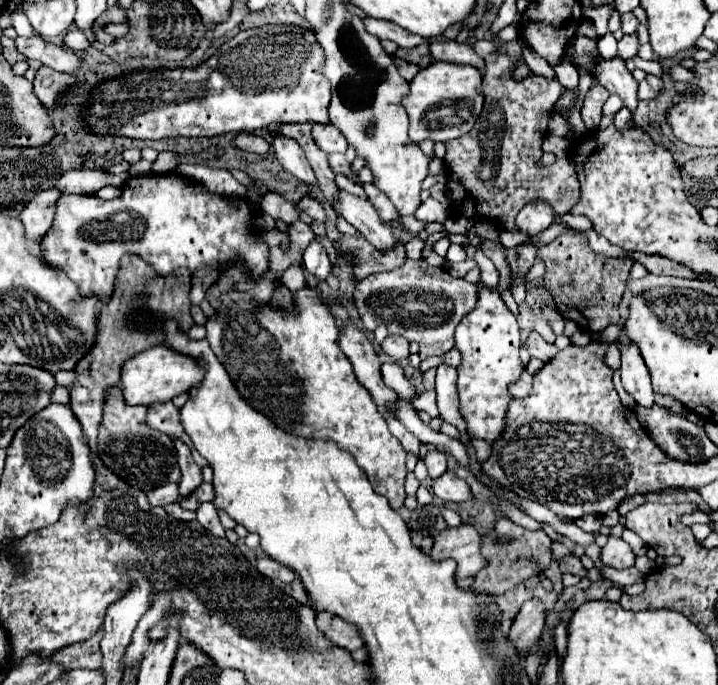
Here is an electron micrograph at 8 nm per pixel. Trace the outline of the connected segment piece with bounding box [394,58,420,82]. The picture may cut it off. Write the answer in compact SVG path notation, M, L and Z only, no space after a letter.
M394 58L394 62L396 62L396 68L398 68L400 76L402 76L406 82L410 82L410 80L420 72L420 68L418 68L416 64L410 64L410 62L406 62L406 60Z

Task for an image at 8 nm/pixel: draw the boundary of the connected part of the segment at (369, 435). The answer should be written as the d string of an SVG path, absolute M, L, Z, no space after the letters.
M300 290L292 294L294 308L298 314L284 316L282 312L270 310L270 306L256 306L256 302L246 294L228 294L220 298L222 310L216 320L206 322L206 338L216 358L224 364L228 376L232 378L238 394L254 406L254 410L262 412L276 426L280 426L286 434L308 438L308 440L332 440L340 450L346 450L354 456L356 464L366 472L376 494L388 498L390 508L398 510L404 506L406 490L404 478L406 470L406 450L402 444L390 434L384 416L374 406L370 392L354 378L354 370L342 348L338 346L338 328L328 306L320 300L316 290Z

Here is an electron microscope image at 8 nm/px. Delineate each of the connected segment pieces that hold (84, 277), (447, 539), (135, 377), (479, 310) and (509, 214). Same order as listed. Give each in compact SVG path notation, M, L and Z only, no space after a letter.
M174 172L166 174L146 174L132 176L124 186L122 194L112 200L102 200L98 196L68 194L58 200L54 222L40 242L42 260L64 272L84 296L96 296L100 304L114 296L116 274L120 270L120 260L124 254L136 254L146 260L156 274L170 274L176 268L188 268L192 274L198 268L224 270L230 264L240 264L248 278L264 278L270 270L270 246L262 240L254 222L262 214L256 204L246 198L226 198L222 194L210 192L202 182L188 180L186 176Z
M466 524L442 530L434 538L430 558L438 562L448 558L456 560L456 580L472 578L478 570L486 566L486 560L480 554L480 534Z
M154 346L140 354L136 354L130 362L122 368L122 382L120 388L124 392L124 398L128 404L154 404L154 402L166 402L176 398L178 394L188 392L194 388L202 378L206 376L204 362L198 362L186 354L178 354L170 346Z
M478 288L476 308L456 326L454 348L462 356L458 366L458 394L460 414L468 426L466 432L472 438L482 438L492 444L506 428L506 410L514 400L510 384L514 384L524 372L524 364L520 360L520 328L514 314L502 302L498 290Z
M488 54L486 58L486 68L482 70L482 90L484 90L484 112L480 114L478 122L474 128L460 136L458 140L446 142L446 158L444 166L448 172L448 180L452 182L450 196L454 202L454 210L462 214L464 218L476 218L484 214L484 218L496 220L506 232L516 232L516 214L522 210L524 204L530 200L546 200L552 204L556 214L568 214L570 208L578 202L580 198L580 182L574 170L574 162L570 158L556 160L550 166L544 166L542 160L542 140L548 134L548 120L554 110L554 102L558 100L562 86L558 80L546 80L542 76L530 74L522 82L514 82L510 78L514 60L510 56L500 56L500 54Z

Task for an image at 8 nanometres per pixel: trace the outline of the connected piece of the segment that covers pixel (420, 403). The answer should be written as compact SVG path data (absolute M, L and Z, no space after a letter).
M422 392L421 394L416 394L416 396L412 398L411 404L416 410L428 412L432 418L438 416L438 406L436 406L436 396L434 396L434 392Z

